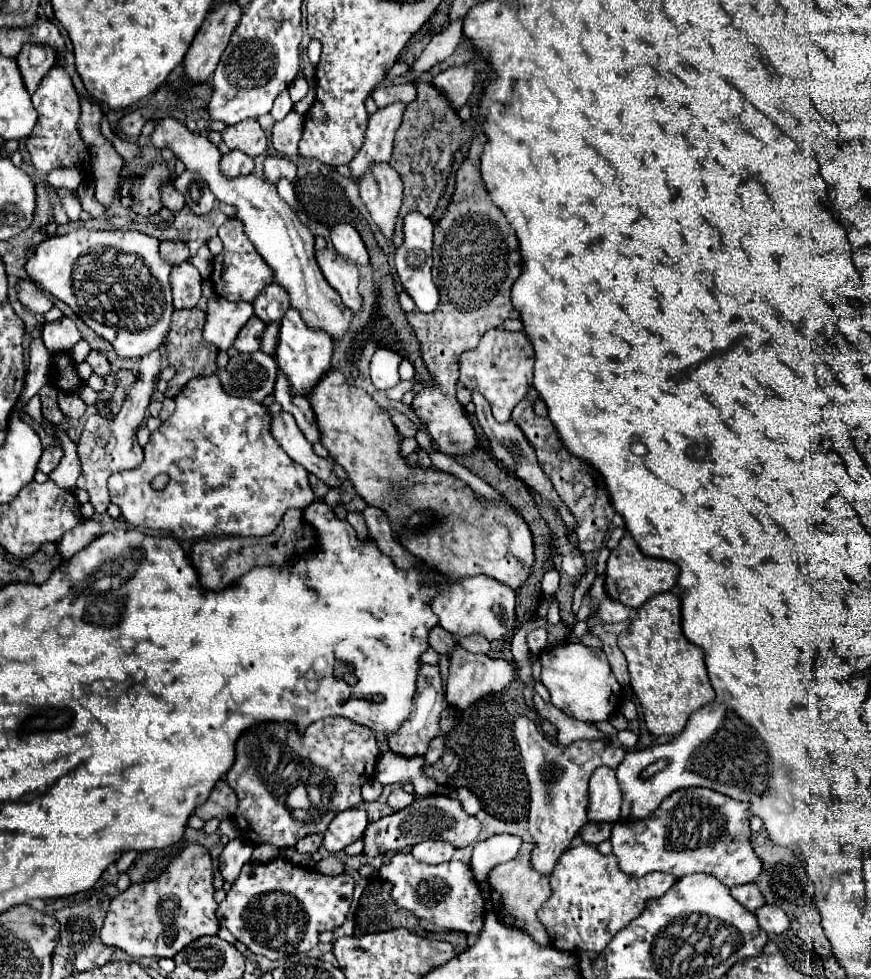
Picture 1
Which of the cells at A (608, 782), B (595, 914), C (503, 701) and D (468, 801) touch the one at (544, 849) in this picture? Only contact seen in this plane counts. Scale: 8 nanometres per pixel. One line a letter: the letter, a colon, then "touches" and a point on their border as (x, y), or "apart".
A: touches (588, 786)
B: touches (558, 860)
C: touches (522, 766)
D: apart

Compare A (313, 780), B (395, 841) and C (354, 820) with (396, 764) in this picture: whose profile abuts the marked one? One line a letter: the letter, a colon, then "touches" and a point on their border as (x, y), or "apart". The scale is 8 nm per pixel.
A: touches (375, 765)
B: touches (425, 795)
C: apart

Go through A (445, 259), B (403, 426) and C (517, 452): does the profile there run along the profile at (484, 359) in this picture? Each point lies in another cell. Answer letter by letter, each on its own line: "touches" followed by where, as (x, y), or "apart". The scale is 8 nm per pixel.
A: touches (468, 350)
B: apart
C: touches (490, 407)

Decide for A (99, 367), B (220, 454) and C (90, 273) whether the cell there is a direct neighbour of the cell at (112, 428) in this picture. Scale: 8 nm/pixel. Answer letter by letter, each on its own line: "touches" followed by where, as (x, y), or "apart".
A: apart
B: touches (122, 470)
C: touches (149, 352)

